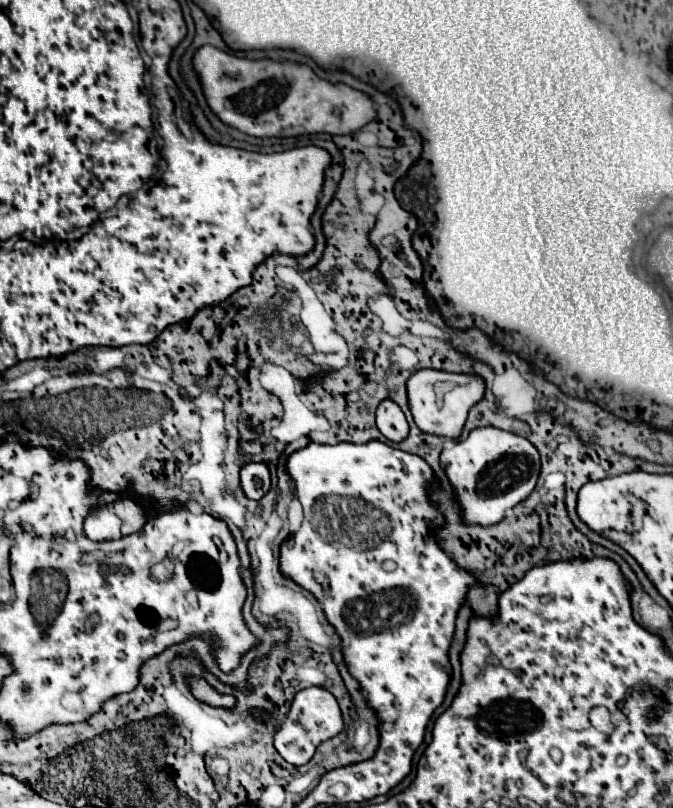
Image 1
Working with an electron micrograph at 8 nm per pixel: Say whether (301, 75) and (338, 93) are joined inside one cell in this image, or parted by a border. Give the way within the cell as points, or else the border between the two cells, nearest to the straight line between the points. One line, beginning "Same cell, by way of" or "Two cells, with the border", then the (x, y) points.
Same cell, by way of (316, 91)

